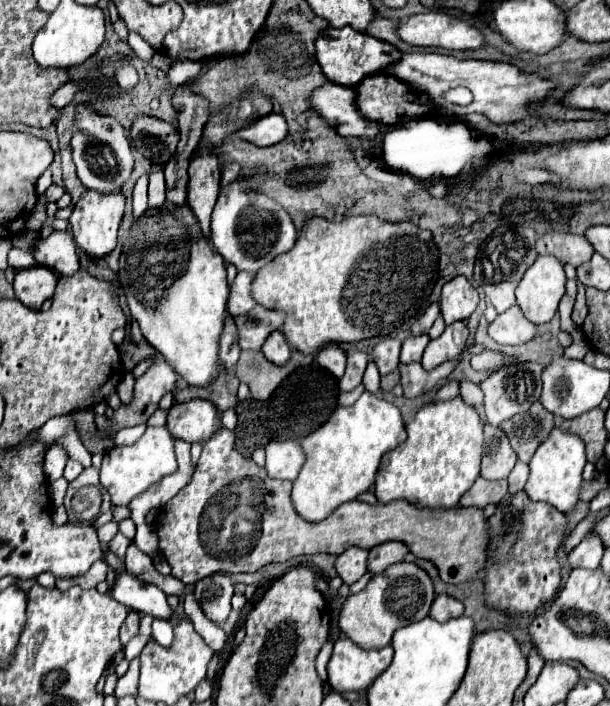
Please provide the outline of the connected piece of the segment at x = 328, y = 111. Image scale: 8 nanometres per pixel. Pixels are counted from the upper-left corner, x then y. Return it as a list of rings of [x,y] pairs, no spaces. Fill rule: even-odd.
[[[325,82],[311,94],[309,102],[313,110],[331,126],[335,126],[335,130],[345,138],[375,138],[379,132],[377,122],[367,124],[367,118],[359,116],[355,108],[355,88]]]

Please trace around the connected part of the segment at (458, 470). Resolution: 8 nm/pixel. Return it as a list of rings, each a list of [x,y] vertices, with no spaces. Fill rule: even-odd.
[[[459,396],[423,406],[407,424],[407,440],[381,458],[375,496],[381,504],[407,500],[419,508],[455,508],[479,478],[483,456],[483,422]]]

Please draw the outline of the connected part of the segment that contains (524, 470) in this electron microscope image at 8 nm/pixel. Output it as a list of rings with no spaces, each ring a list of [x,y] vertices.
[[[517,462],[515,468],[513,468],[511,474],[509,474],[509,492],[513,494],[513,492],[523,490],[523,486],[525,486],[525,482],[527,482],[527,476],[529,476],[529,468],[527,468],[527,464]]]

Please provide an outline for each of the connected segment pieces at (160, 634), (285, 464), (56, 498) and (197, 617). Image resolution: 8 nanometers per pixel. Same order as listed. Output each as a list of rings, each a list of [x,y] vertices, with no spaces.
[[[153,620],[153,638],[163,646],[173,644],[173,624],[167,620]]]
[[[283,440],[283,442],[269,442],[267,450],[267,464],[265,470],[273,478],[281,480],[295,480],[305,464],[305,452],[301,448],[301,440]]]
[[[59,478],[59,480],[51,482],[51,500],[53,500],[55,506],[61,506],[61,504],[63,504],[63,498],[65,498],[67,486],[69,486],[69,482],[67,482],[65,478]]]
[[[185,594],[187,598],[187,606],[185,606],[185,614],[191,618],[195,630],[203,636],[203,640],[215,650],[215,652],[221,652],[227,644],[227,634],[217,626],[213,624],[211,620],[207,620],[199,608],[199,604],[195,602],[193,594]]]

